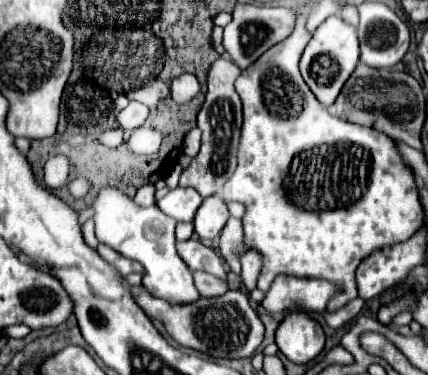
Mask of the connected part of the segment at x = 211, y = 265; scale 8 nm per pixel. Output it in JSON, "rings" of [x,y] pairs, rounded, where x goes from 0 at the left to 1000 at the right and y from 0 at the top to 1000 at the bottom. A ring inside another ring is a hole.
{"rings":[[[460,637],[414,648],[414,675],[437,701],[437,712],[446,723],[479,723],[479,728],[493,728],[493,733],[502,733],[512,744],[530,739],[521,691],[493,659],[479,659]]]}

